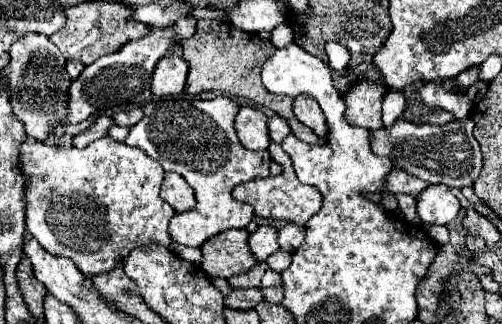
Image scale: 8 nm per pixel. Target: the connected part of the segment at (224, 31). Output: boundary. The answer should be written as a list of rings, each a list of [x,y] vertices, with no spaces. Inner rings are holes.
[[[199,21],[195,35],[181,43],[181,51],[183,51],[181,57],[189,63],[185,93],[197,95],[197,93],[203,93],[203,91],[223,91],[223,93],[229,93],[229,95],[235,95],[235,97],[245,97],[245,99],[253,101],[255,105],[267,107],[267,109],[275,111],[279,117],[283,117],[289,123],[291,133],[297,139],[303,139],[305,143],[311,143],[311,145],[323,145],[325,143],[323,139],[315,139],[315,133],[295,117],[291,97],[271,95],[263,87],[261,67],[267,61],[267,55],[271,55],[271,51],[275,51],[275,47],[271,43],[261,41],[257,35],[239,31],[237,27],[233,27],[227,21],[223,21],[223,23],[219,23],[219,21]]]

